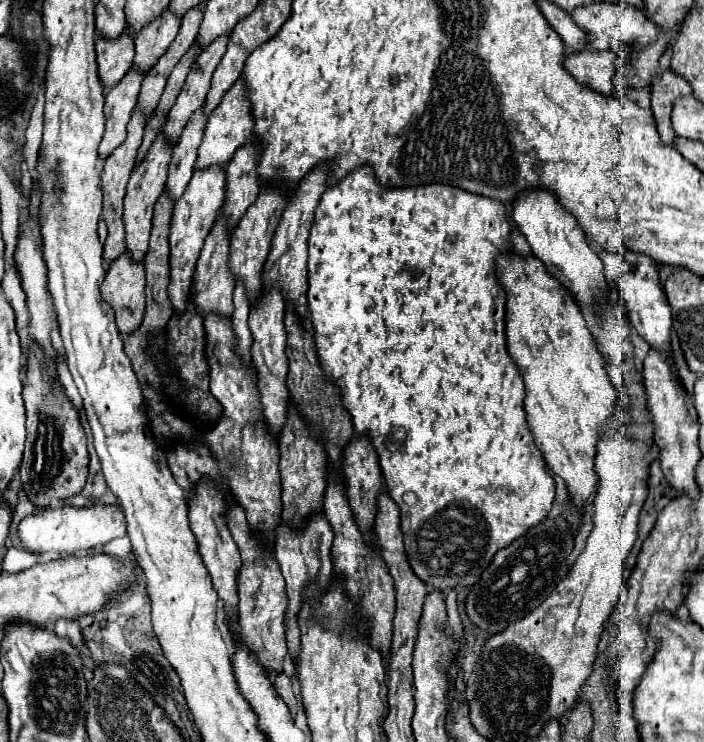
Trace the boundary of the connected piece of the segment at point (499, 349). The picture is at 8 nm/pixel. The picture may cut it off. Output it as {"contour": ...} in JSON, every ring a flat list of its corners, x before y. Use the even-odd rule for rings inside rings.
{"contour":[[369,165,365,167,357,167,353,169,351,173,347,173,337,185,331,185,327,187,327,191,323,193,321,197,321,203,317,205,315,209,315,223,311,227,311,237,309,237,309,291,307,291,307,301,309,301,309,311,311,311,311,321,313,321,313,329,315,329,315,349,317,349,317,355,319,355,319,361,321,361,321,367,323,367,323,375,333,383,339,385,341,389,341,401,343,401,343,407,351,413,353,417,353,427,359,435,365,435,371,439,375,451,377,451,377,457,379,457,379,467,381,467,381,473,383,473,383,479,385,479,385,487,387,487,387,493,389,497,397,503,399,507,399,519,401,519,401,531,403,531,403,541,405,541,405,553,407,553,407,559,409,559,409,565,413,569,413,573,427,585,431,585,433,589,437,591,445,591,445,589,465,589,465,587,471,587,479,581,481,573,485,571,485,567,491,563,493,555,503,549,505,545,511,545,515,539,519,539,521,535,525,535,531,527,539,525,547,513,551,511,551,505,553,505,553,497,555,497,555,481,553,477,545,471,545,461,543,461,543,455,541,451,537,449,537,445,533,443,533,435,529,431,529,425,525,421,525,411,523,411,523,397,525,397,525,387,523,387,523,379,521,379,521,373,519,369,515,369,515,363,511,361,509,353,507,353,507,343,505,343,505,291,503,287,499,285,497,277,495,277,495,257,499,253,507,253,511,249,511,239,509,239,509,225,507,225,507,205,503,205,501,201,493,201,493,199,487,199,487,197,481,197,481,195,475,195,475,193,467,193,463,189,457,189,457,187,449,187,449,185,421,185,421,187,405,187,405,189,389,189,389,187,383,187,377,183,375,175,373,175,373,169],[395,431,405,431,405,437,403,441,399,439,399,435,395,435]]}

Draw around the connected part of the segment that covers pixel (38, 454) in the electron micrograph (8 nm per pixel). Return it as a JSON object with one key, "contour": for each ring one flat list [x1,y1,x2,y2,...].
{"contour":[[31,341,23,383,23,399,27,407,27,441,19,475,27,497,33,501,33,505,43,509,81,491,87,479,89,453,77,409,67,397,63,385,43,371,41,359,37,357,37,349,39,345]]}

